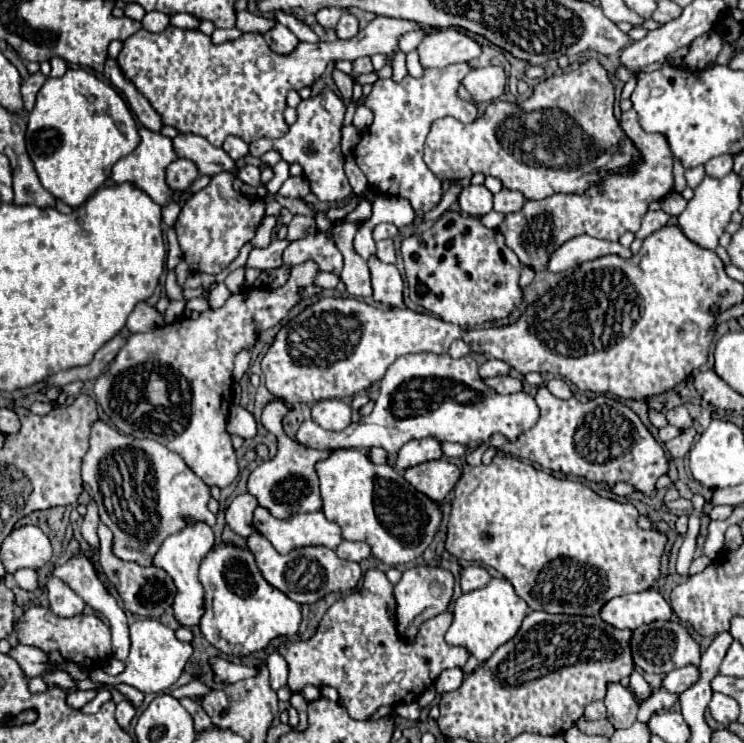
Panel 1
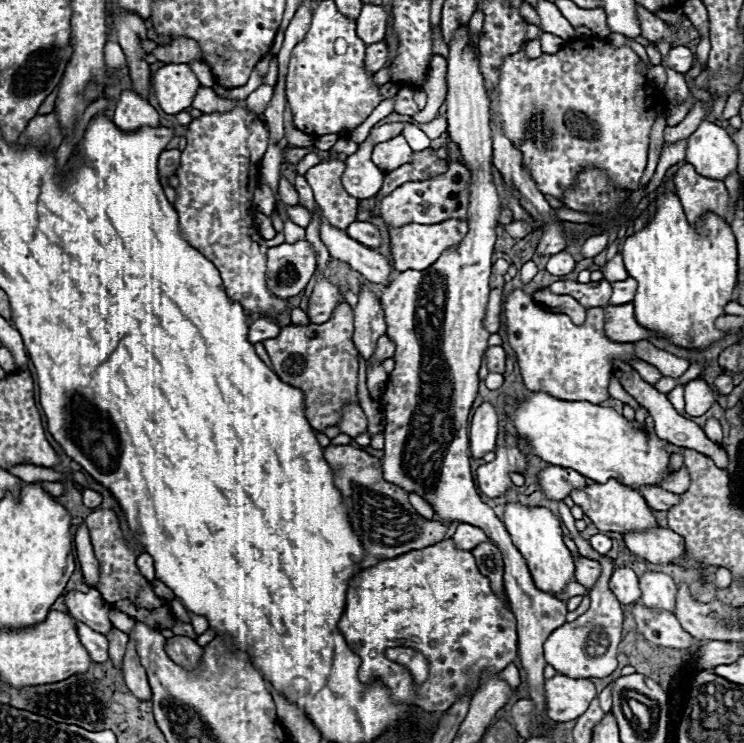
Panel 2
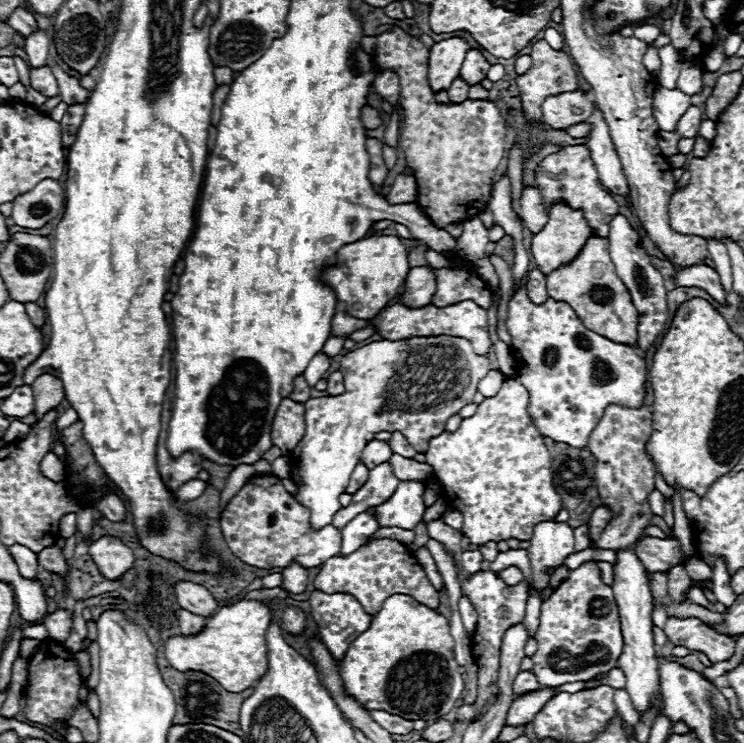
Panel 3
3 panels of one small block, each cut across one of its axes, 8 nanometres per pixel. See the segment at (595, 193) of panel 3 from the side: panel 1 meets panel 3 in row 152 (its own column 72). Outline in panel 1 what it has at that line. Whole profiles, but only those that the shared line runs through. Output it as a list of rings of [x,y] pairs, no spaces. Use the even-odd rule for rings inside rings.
[[[76,550],[74,552],[74,556],[66,562],[66,564],[62,564],[62,566],[56,566],[54,568],[54,572],[52,574],[56,574],[64,584],[68,584],[90,608],[94,608],[96,612],[100,612],[100,614],[104,614],[106,618],[108,618],[108,622],[110,622],[110,630],[112,630],[112,650],[114,650],[114,658],[118,658],[118,660],[126,660],[126,656],[128,656],[128,650],[130,650],[130,638],[128,638],[128,622],[126,622],[126,614],[124,614],[124,610],[118,606],[118,602],[116,602],[116,598],[112,596],[112,594],[108,594],[108,590],[106,590],[106,586],[102,584],[102,580],[98,578],[98,574],[96,574],[96,570],[94,570],[94,566],[92,566],[92,562],[90,562],[90,558],[82,552],[82,550]]]

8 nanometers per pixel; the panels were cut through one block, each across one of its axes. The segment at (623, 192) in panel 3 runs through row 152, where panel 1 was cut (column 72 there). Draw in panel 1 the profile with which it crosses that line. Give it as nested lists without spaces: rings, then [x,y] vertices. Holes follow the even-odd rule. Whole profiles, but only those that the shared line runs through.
[[[56,576],[48,578],[48,596],[50,596],[50,610],[56,616],[70,618],[84,612],[84,600]]]

